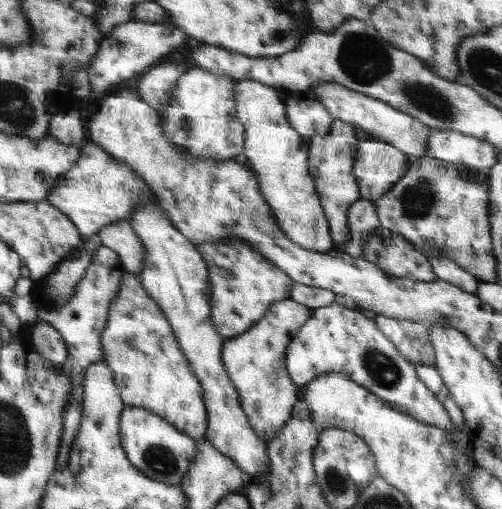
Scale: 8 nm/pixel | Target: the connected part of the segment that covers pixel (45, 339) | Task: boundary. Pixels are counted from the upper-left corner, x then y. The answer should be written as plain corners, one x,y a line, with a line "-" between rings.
48,321
36,322
31,333
31,342
43,357
56,365
56,369
66,362
68,349
63,336

